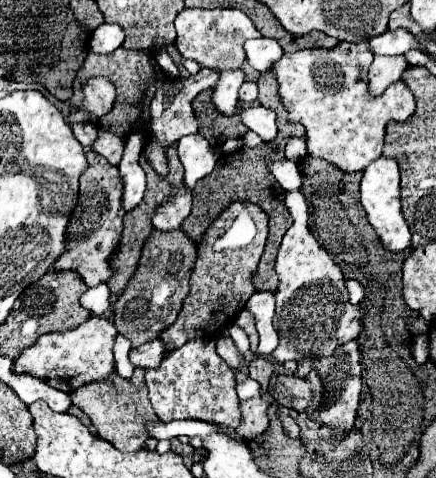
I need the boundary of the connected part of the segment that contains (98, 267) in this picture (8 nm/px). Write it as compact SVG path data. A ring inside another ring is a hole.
M98 155L80 177L78 205L68 223L68 251L54 263L54 269L78 271L88 287L96 287L112 279L112 267L108 267L108 259L112 259L116 245L120 245L120 235L124 229L122 217L126 213L120 205L120 197L122 181L118 167L110 165L104 157Z

